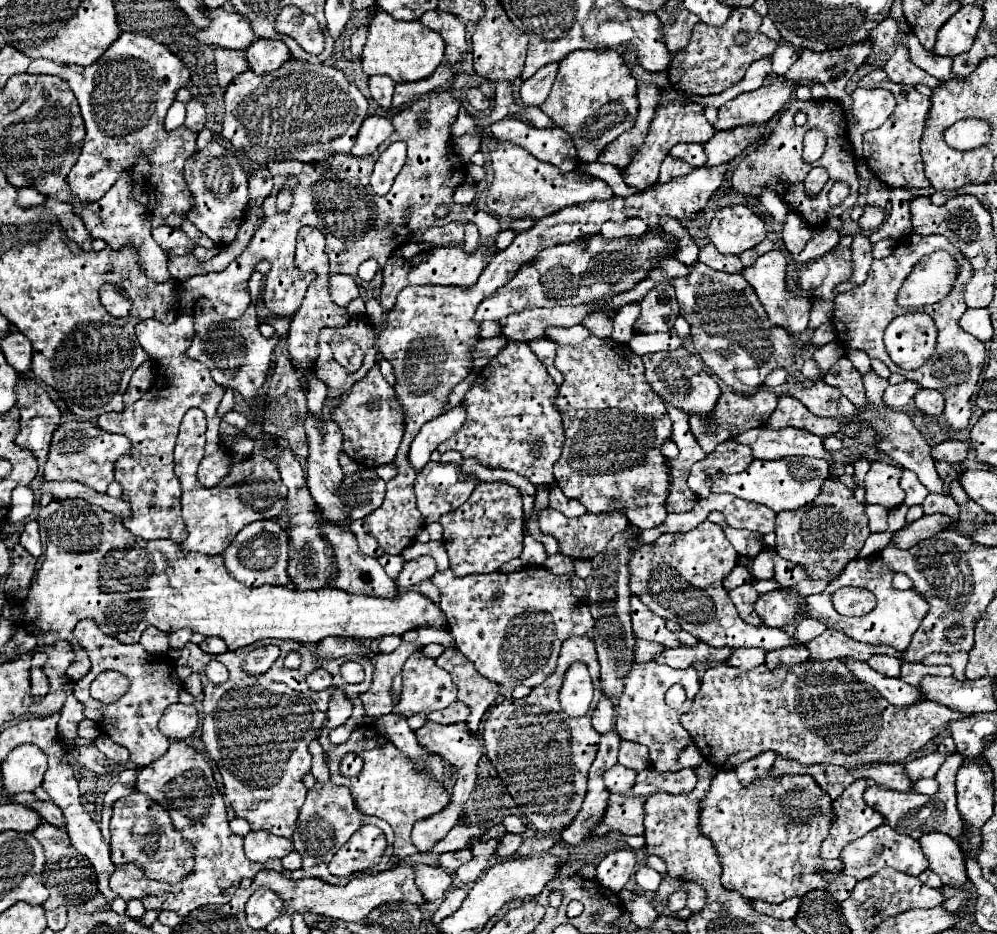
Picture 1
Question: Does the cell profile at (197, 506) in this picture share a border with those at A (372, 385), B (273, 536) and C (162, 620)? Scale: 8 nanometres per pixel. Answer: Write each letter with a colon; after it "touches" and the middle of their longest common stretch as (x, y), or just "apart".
A: apart
B: touches (242, 529)
C: touches (196, 552)

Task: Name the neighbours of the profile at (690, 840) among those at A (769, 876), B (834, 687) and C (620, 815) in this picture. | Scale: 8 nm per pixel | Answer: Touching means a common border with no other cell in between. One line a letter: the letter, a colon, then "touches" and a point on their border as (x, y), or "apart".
A: touches (710, 838)
B: touches (711, 763)
C: touches (643, 816)

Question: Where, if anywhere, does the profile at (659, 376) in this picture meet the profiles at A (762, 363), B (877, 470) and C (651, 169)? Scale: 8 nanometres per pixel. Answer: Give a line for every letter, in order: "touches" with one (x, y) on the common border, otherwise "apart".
A: touches (705, 365)
B: apart
C: apart

